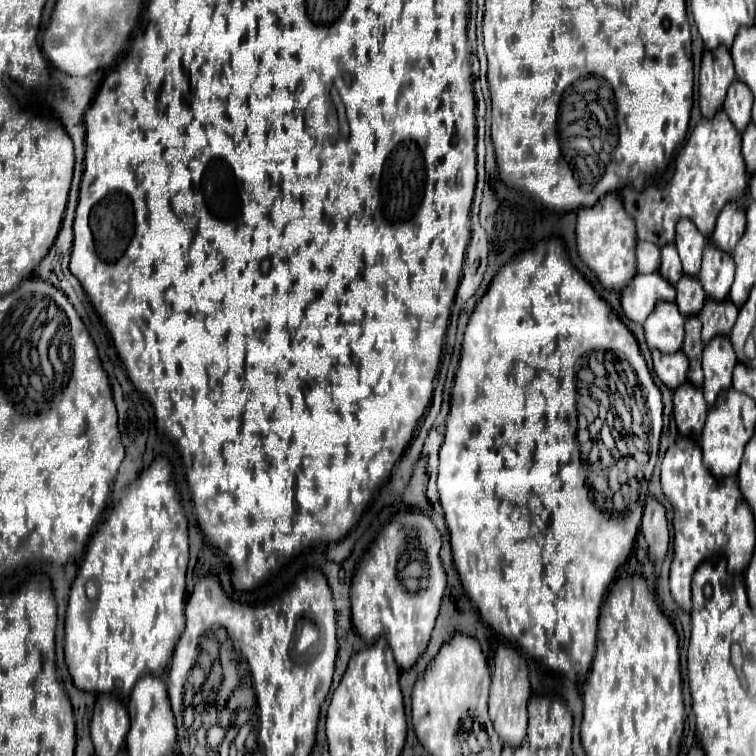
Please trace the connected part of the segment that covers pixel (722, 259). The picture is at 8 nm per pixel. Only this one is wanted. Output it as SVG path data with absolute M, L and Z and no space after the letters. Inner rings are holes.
M712 243L704 249L702 271L698 275L706 295L714 301L724 301L730 293L730 285L734 281L734 261L728 253L716 249Z

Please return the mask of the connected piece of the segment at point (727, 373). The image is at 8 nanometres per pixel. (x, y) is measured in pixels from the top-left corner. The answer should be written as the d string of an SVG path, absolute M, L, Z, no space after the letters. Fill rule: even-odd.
M714 337L704 347L704 387L702 393L710 407L716 405L720 391L732 387L732 371L736 367L736 353L728 337Z

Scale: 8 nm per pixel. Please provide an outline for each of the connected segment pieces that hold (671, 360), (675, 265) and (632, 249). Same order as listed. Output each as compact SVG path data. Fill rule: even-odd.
M652 351L652 359L654 359L654 373L666 387L670 387L674 391L678 385L686 383L688 361L682 351L678 351L678 353Z
M666 245L662 247L662 265L658 271L670 285L676 285L680 281L682 273L682 265L680 265L680 257L674 245Z
M608 193L594 207L578 209L576 243L580 259L596 273L600 285L608 291L622 291L636 275L636 231L634 219L626 213L618 195Z

